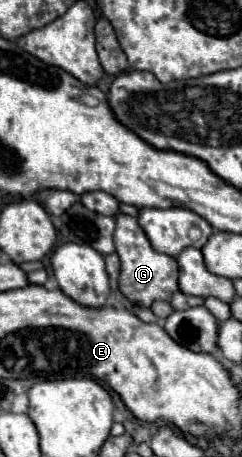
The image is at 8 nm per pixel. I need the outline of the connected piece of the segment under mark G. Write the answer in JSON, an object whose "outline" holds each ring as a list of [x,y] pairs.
{"outline":[[[118,214],[116,216],[116,232],[114,232],[114,244],[116,244],[116,254],[120,256],[122,262],[122,272],[120,272],[120,292],[132,302],[142,308],[150,308],[156,300],[166,300],[170,302],[172,294],[178,292],[178,262],[176,258],[156,252],[144,234],[138,218],[128,216],[128,214]]]}

